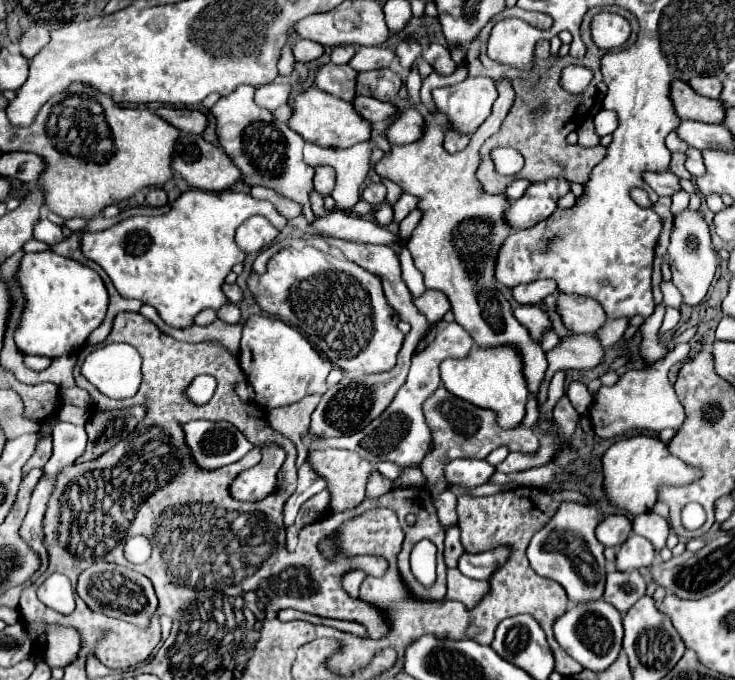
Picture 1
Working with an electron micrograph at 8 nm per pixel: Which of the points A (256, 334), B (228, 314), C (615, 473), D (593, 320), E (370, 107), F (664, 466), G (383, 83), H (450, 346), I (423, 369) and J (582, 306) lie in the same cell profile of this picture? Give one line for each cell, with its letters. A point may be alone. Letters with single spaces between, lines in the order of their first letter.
A
B
C F
D J
E
G
H I

